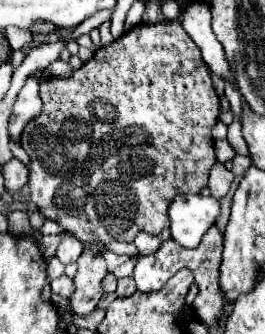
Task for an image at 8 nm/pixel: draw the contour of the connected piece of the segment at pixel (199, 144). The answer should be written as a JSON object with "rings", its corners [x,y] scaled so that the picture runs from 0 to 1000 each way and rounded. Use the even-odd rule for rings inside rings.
{"rings":[[[672,60],[634,72],[521,72],[415,138],[377,144],[272,228],[166,246],[151,257],[151,293],[166,305],[158,341],[128,353],[83,401],[83,443],[121,479],[106,539],[113,593],[174,659],[219,665],[226,683],[272,695],[325,731],[294,772],[287,868],[257,892],[264,922],[309,946],[340,940],[392,880],[385,838],[408,814],[370,749],[377,731],[415,719],[498,725],[528,689],[604,701],[642,677],[634,617],[664,581],[755,581],[785,551],[792,503],[815,485],[792,383],[823,359],[830,299],[755,144]],[[445,629],[460,653],[430,659]],[[408,665],[453,671],[453,689],[408,689]]]}

